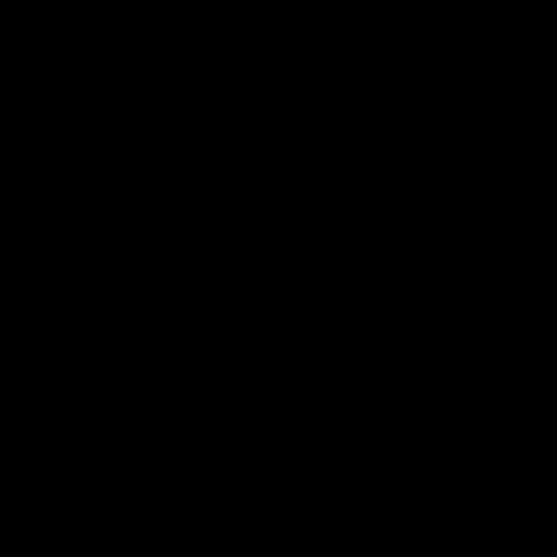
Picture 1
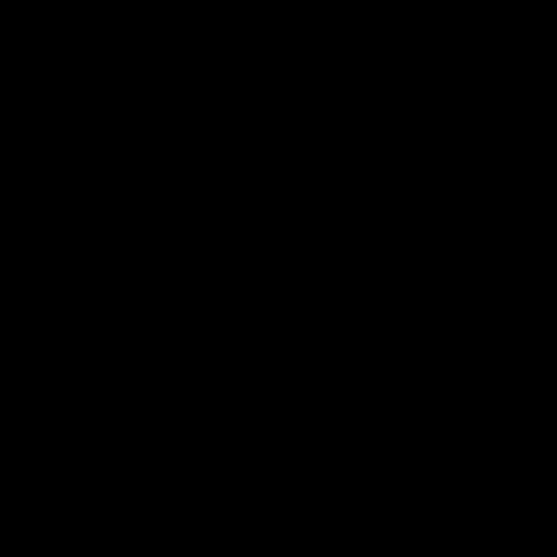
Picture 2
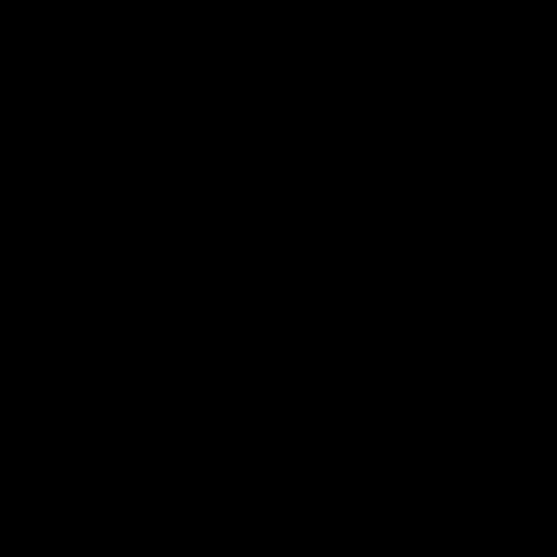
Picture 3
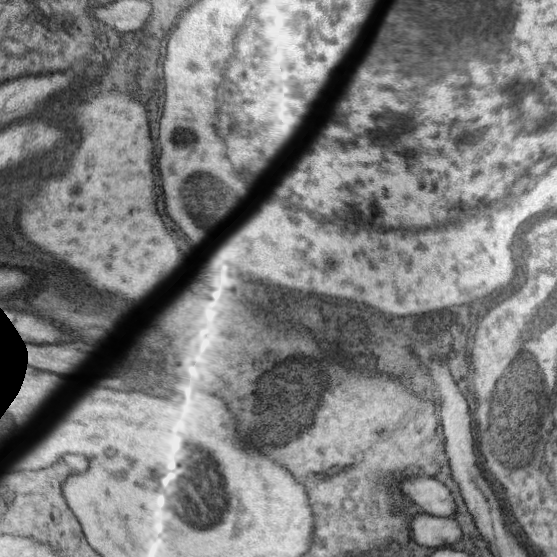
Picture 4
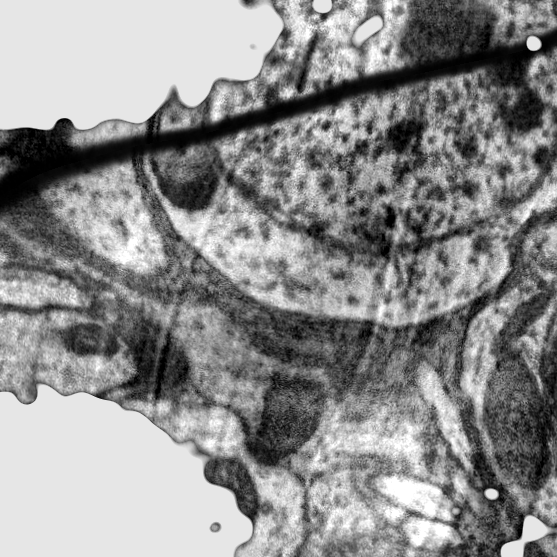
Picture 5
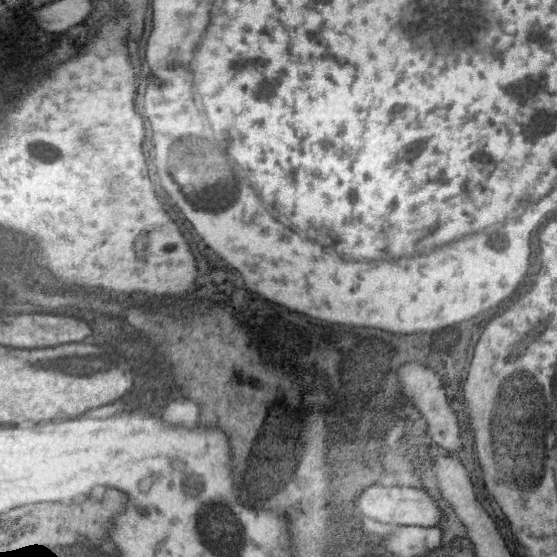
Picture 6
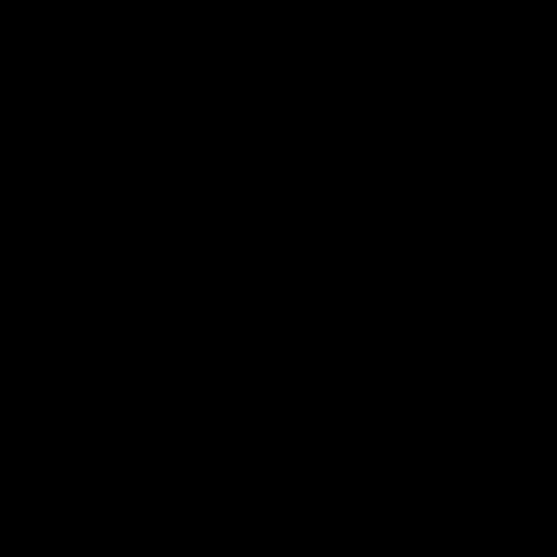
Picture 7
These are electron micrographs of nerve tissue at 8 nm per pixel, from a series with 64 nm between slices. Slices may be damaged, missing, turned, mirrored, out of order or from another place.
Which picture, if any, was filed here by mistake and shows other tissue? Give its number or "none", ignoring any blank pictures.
none

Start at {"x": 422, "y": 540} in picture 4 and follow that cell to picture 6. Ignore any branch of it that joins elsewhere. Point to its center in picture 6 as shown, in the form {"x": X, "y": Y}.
{"x": 411, "y": 542}

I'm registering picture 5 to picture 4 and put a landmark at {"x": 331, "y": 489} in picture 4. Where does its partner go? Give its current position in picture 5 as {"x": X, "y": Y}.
{"x": 326, "y": 485}

